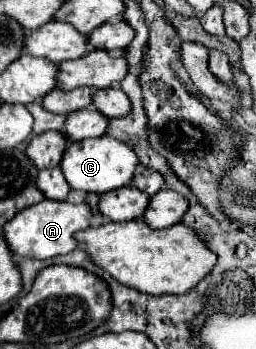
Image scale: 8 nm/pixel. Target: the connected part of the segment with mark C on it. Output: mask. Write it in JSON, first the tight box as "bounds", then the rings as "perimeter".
{"bounds":[59,136,139,194],"perimeter":[[[99,136],[99,138],[81,140],[81,142],[71,142],[59,166],[73,190],[103,194],[103,192],[127,186],[133,178],[137,164],[139,164],[137,156],[129,146],[125,146],[125,142],[117,142],[115,138],[109,138],[109,136]]]}

